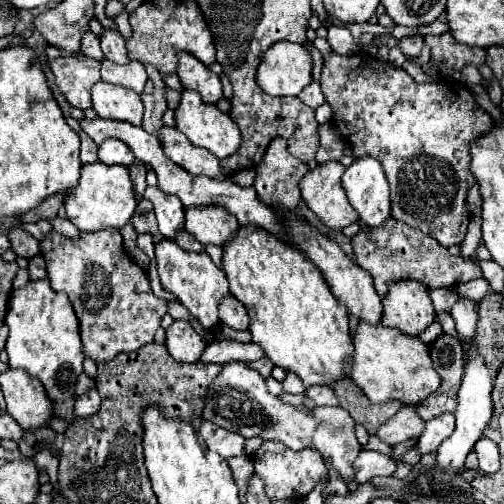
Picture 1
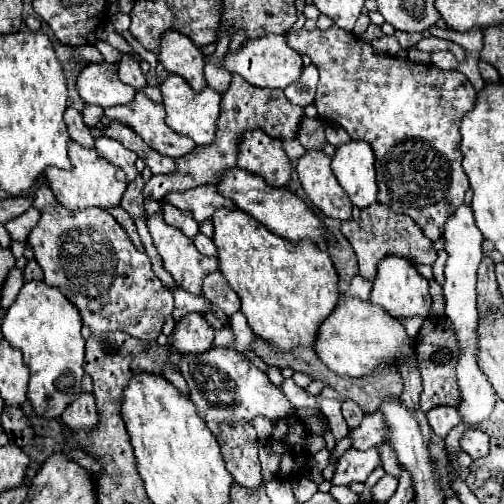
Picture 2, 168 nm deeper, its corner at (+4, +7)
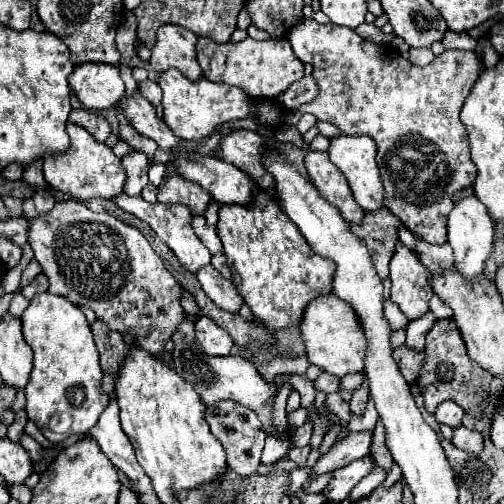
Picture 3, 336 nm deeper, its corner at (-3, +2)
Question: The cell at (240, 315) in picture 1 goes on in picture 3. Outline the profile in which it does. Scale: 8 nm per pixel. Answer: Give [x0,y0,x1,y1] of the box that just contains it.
[196,264,244,312]

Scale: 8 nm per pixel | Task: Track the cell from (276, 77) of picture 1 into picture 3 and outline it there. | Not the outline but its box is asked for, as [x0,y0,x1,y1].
[196,36,304,100]

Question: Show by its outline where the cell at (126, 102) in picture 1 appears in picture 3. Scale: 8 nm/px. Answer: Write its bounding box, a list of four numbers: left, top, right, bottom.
[68,64,124,110]

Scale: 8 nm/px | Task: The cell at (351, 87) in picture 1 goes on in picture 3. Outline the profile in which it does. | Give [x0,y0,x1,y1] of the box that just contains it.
[286,18,484,244]

